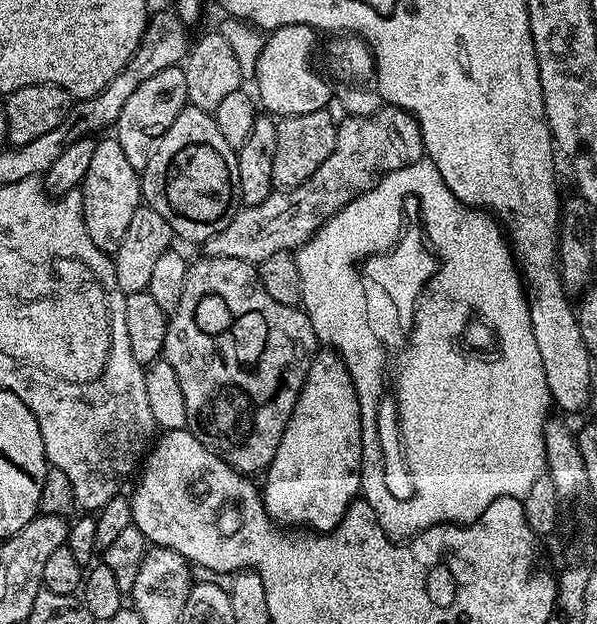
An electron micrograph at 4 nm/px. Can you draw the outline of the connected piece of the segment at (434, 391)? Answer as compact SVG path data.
M422 160L404 166L402 170L392 170L388 176L382 178L379 185L373 190L368 190L365 194L360 194L354 202L347 204L335 216L331 216L318 228L302 246L298 246L295 251L297 267L299 268L299 280L301 281L301 306L305 314L311 320L311 324L317 333L317 341L322 347L332 348L343 361L345 367L349 369L351 380L355 384L355 392L359 400L361 409L361 435L363 436L363 448L361 449L361 494L363 501L371 504L383 532L394 540L408 540L415 534L421 534L432 526L443 526L446 524L468 524L474 522L487 508L500 498L520 498L524 499L527 492L531 492L531 484L539 480L546 473L545 469L545 423L551 417L551 399L547 388L547 376L543 372L543 356L539 356L539 344L535 344L535 332L531 332L531 312L529 311L529 299L527 297L527 287L519 273L518 263L511 253L510 243L503 233L502 227L494 220L490 213L480 209L470 209L464 216L462 226L464 228L464 240L467 242L467 250L453 250L453 258L449 258L449 264L445 265L442 273L433 276L437 282L437 292L435 284L424 283L420 291L421 300L417 304L417 311L413 314L413 331L409 334L409 347L405 350L405 359L401 358L399 365L403 367L404 373L401 377L401 396L396 400L398 420L400 422L401 444L405 451L405 465L411 475L413 484L413 494L407 500L399 500L387 492L385 483L385 473L383 472L383 460L381 459L381 445L379 444L379 432L376 430L377 409L381 399L376 396L376 385L383 379L380 369L387 365L383 360L383 355L377 348L373 340L369 327L365 325L365 314L362 314L363 306L360 304L359 291L355 286L355 280L359 276L357 265L364 258L369 258L372 254L381 256L386 251L391 251L398 243L398 238L403 231L404 217L404 197L413 194L413 188L425 188L429 192L437 190L448 190L447 184L443 182L443 176L439 176L439 168L428 160Z

